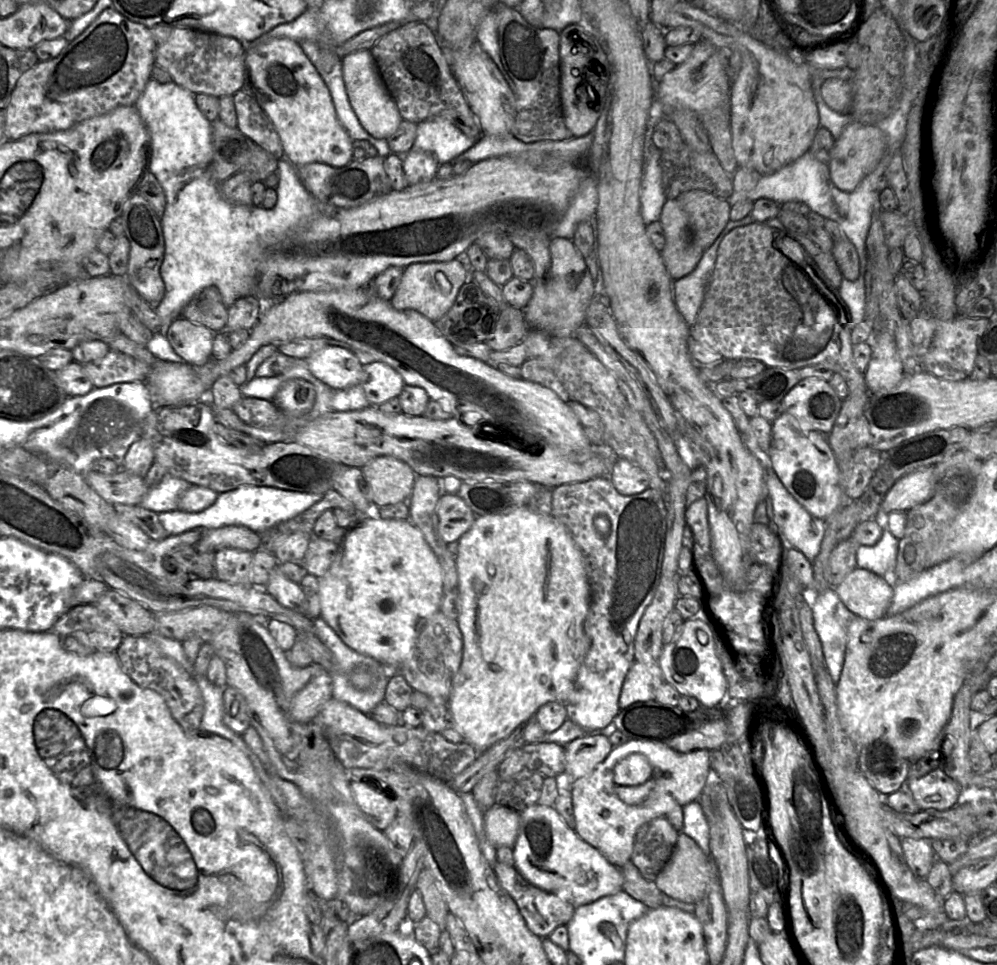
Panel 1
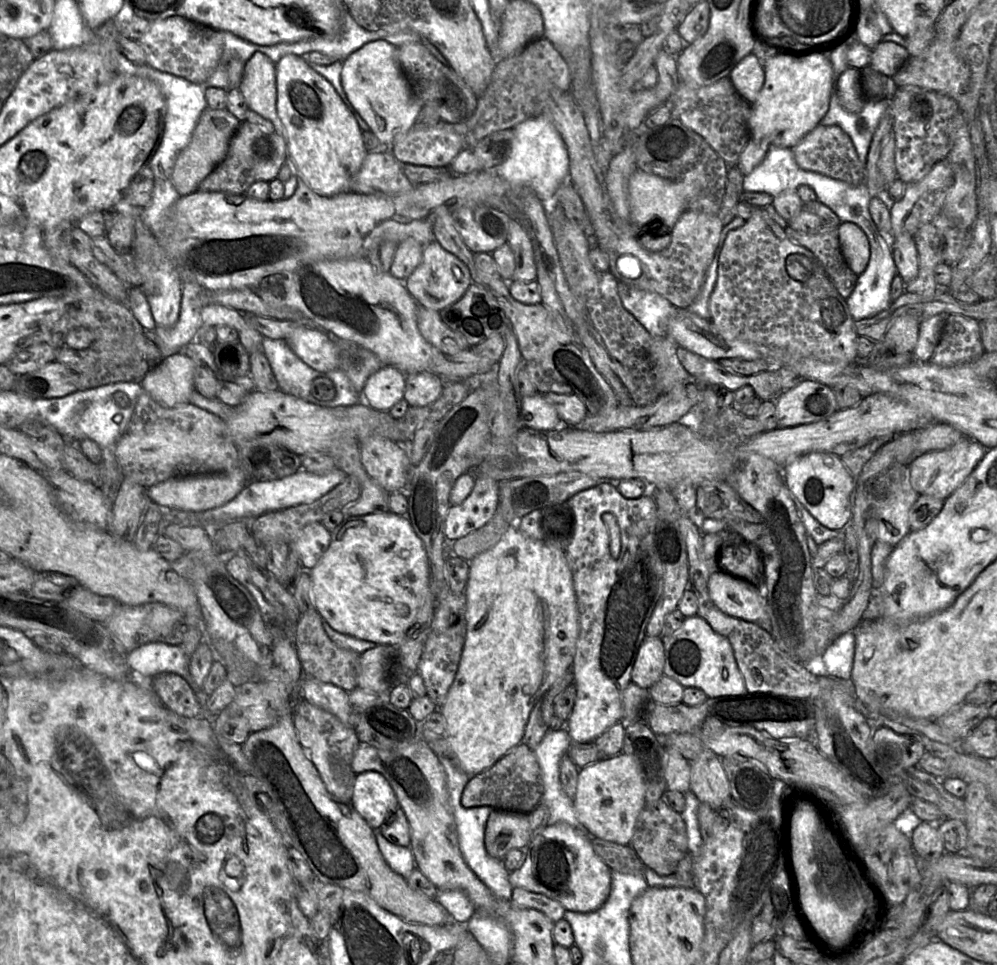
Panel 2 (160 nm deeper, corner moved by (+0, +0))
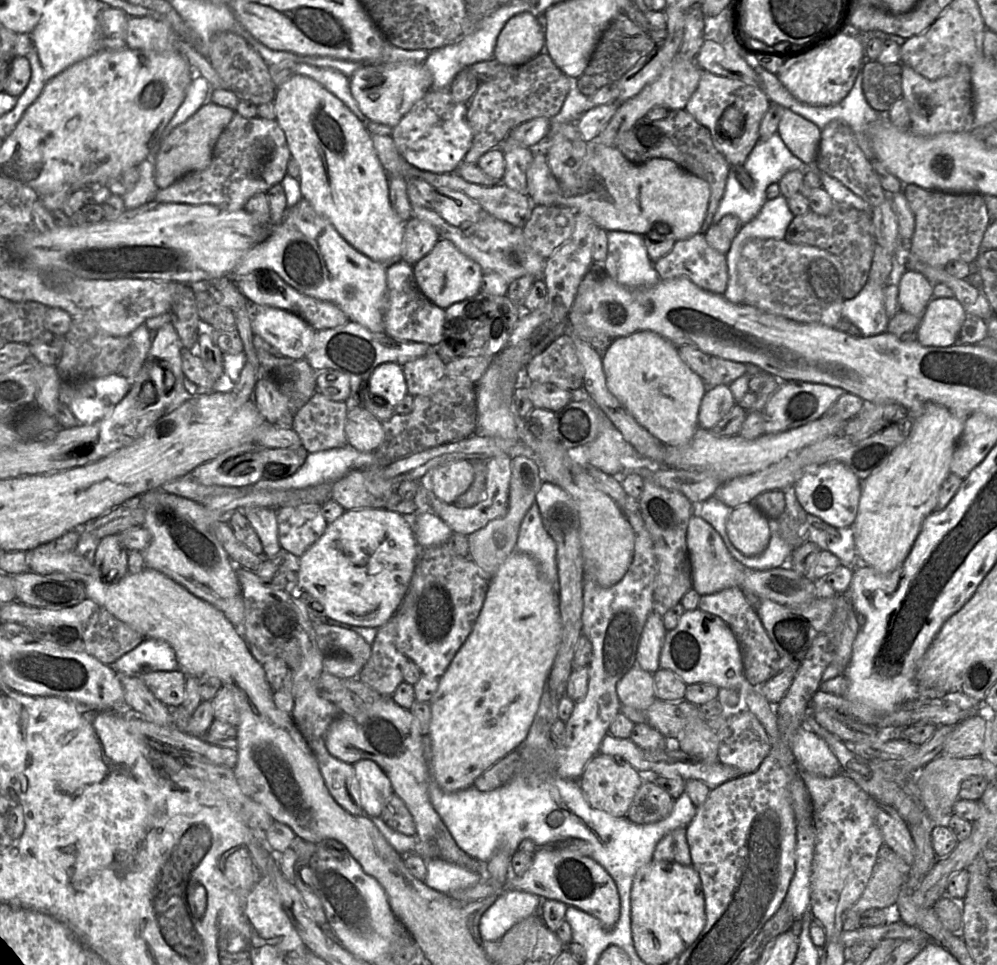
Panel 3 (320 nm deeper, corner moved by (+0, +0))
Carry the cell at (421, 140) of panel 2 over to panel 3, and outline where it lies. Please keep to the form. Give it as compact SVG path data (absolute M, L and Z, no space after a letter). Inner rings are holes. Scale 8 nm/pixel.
M449 88L430 89L393 128L391 137L403 158L423 171L455 173L472 141L472 131L466 118L467 104L455 101Z

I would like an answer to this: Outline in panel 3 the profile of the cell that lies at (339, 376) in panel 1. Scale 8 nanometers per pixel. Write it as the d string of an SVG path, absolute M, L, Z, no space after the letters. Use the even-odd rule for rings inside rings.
M252 306L254 334L260 336L285 358L305 359L316 330L289 311L270 306Z

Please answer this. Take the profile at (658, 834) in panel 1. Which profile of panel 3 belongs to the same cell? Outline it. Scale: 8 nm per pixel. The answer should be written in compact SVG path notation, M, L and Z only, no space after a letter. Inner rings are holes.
M644 779L626 817L635 824L650 824L666 818L673 806L672 797L654 779Z

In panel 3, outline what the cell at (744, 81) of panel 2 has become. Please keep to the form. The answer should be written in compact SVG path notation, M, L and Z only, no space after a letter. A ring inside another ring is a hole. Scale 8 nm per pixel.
M784 108L777 133L793 155L814 165L821 139L821 130L815 124Z

